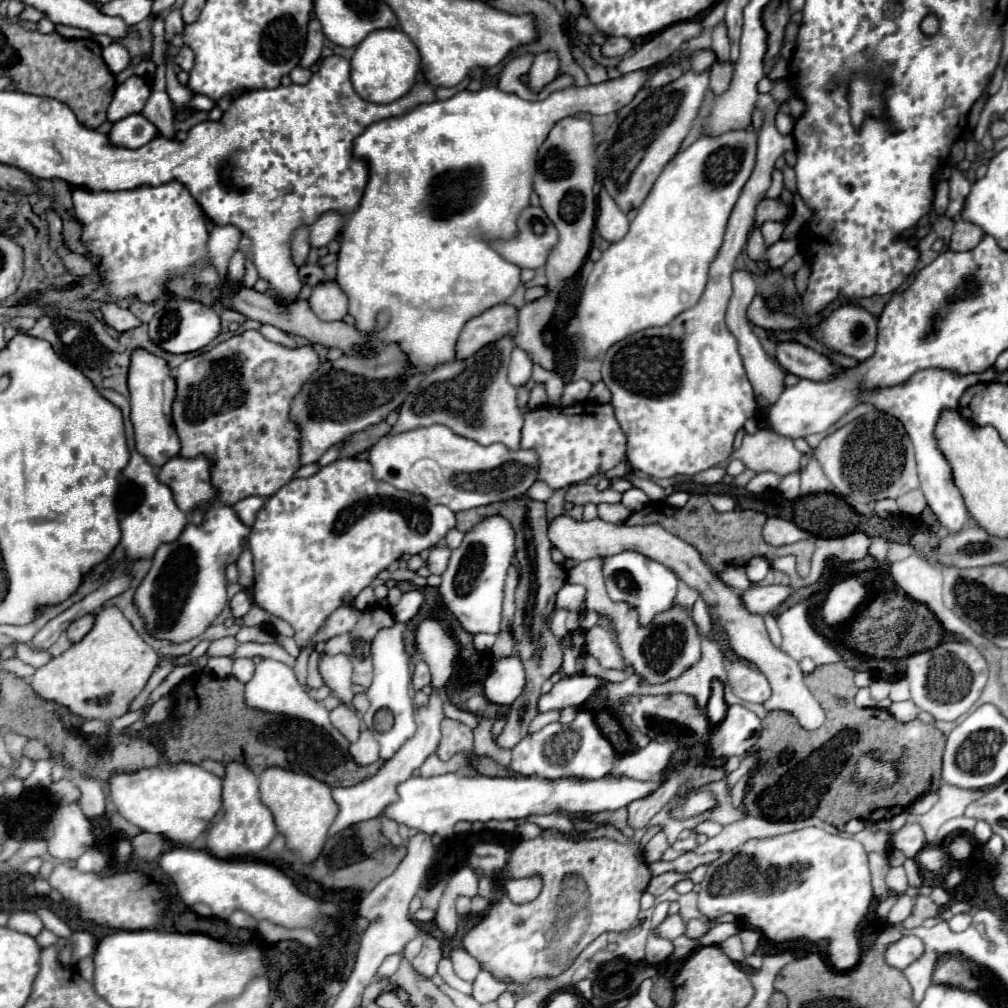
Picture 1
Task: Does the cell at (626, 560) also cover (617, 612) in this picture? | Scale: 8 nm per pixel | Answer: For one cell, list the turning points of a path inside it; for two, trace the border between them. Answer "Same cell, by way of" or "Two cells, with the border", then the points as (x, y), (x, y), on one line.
Two cells, with the border (602, 558), (602, 578), (604, 579), (604, 586), (609, 597), (613, 601), (626, 601), (633, 607), (636, 607), (639, 612), (640, 624), (642, 625)

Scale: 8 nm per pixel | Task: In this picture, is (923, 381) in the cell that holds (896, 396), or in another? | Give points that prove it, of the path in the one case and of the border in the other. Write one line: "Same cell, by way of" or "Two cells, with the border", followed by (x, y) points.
Same cell, by way of (913, 390)

